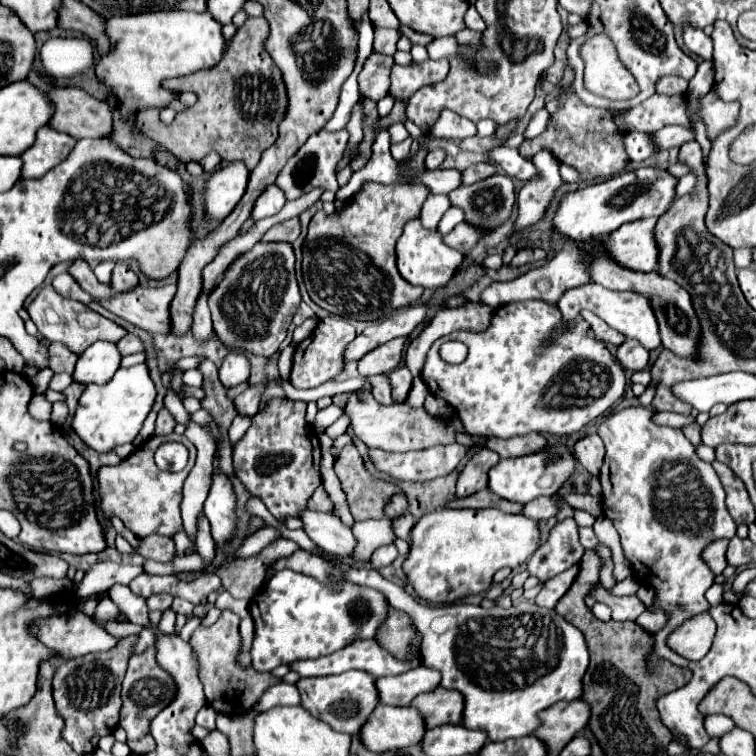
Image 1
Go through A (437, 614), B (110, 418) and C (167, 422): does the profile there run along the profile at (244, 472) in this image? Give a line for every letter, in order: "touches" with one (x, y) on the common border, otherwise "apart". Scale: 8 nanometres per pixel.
A: touches (269, 510)
B: apart
C: apart

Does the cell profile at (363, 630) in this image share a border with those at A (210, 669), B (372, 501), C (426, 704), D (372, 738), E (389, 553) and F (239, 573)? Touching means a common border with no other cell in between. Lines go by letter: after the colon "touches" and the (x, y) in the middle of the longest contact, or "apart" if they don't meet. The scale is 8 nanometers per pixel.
A: touches (258, 670)
B: apart
C: apart
D: apart
E: apart
F: touches (257, 592)

